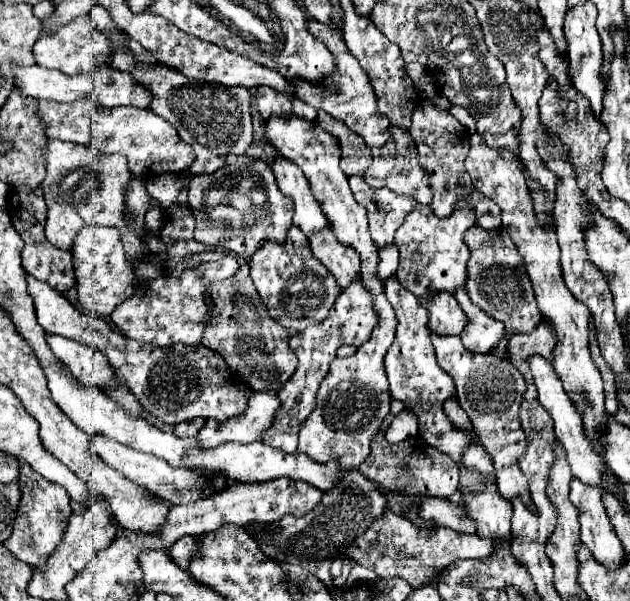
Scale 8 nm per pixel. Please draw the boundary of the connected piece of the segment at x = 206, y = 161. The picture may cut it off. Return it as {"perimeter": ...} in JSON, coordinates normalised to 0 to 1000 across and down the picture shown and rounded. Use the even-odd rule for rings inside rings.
{"perimeter":[[[186,77],[186,83],[179,83],[176,110],[211,123],[224,143],[237,143],[237,153],[243,156],[243,176],[237,180],[249,193],[268,200],[268,206],[281,213],[284,226],[310,250],[313,266],[303,276],[303,290],[338,290],[357,273],[363,256],[389,256],[402,240],[402,206],[395,186],[398,160],[392,146],[360,146],[351,140],[310,136],[259,106],[211,110],[211,97],[205,97],[205,83],[198,83],[198,77]]]}

